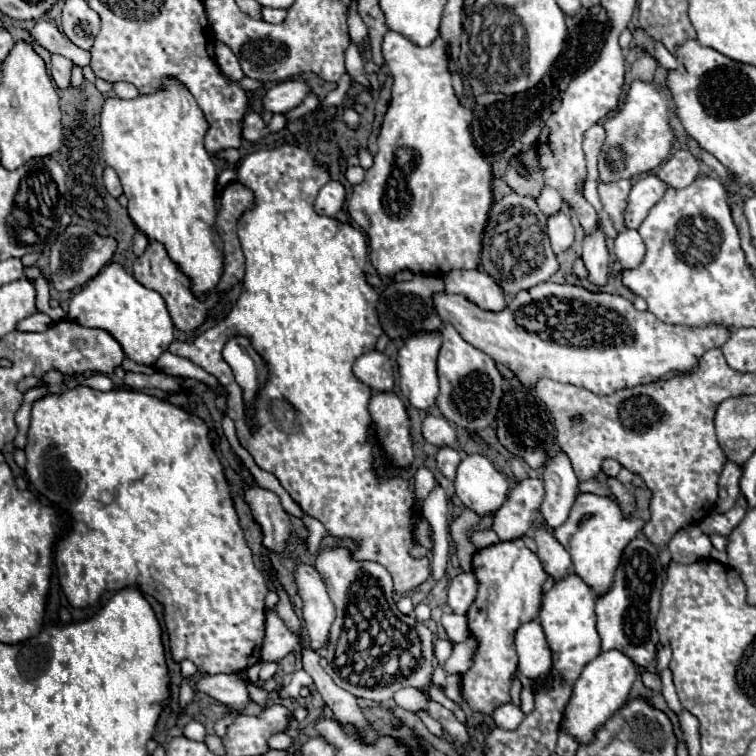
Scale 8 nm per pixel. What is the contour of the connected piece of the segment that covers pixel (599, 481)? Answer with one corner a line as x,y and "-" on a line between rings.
600,473
596,479
592,479
592,481
582,481
580,483
580,491
588,491
588,493
598,493
598,495
612,495
610,493
610,489
608,489
608,485
606,485
606,475
604,473

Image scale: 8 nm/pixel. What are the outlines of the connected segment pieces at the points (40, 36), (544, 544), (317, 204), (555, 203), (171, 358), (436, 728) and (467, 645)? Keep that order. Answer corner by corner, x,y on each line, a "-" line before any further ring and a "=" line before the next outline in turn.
36,21
34,29
32,29
34,37
38,39
38,43
42,47
46,47
50,53
58,53
68,57
74,65
90,65
90,53
86,49
78,49
56,25
52,25
50,21
=
538,525
534,531
534,541
538,545
536,555
544,565
544,571
556,581
566,577
572,571
572,561
568,551
556,541
552,531
546,525
=
330,181
318,191
318,197
314,201
314,209
316,209
318,215
334,217
342,209
344,199
346,199
344,185
338,183
338,181
=
544,187
542,189
542,195
536,199
536,203
538,203
538,207
540,207
540,211
548,217
548,215
554,215
554,213
558,213
560,209
562,209
562,197
560,197
560,193
556,191
556,189
552,189
552,187
=
164,353
158,361
156,361
156,367
164,373
172,373
172,375
178,375
178,377
190,377
190,375
196,375
196,379
204,381
206,385
210,387
220,387
218,379
210,373
206,373
202,367
194,365
192,361
186,361
184,357
178,357
178,355
172,355
172,353
=
419,711
417,715
432,734
438,737
443,737
444,730
442,726
440,725
440,723
438,723
438,721
430,717
430,715
428,715
424,711
=
468,637
464,643
458,643
454,647
454,653
448,657
448,661
444,663
444,671
446,675
454,675
454,673
464,673
470,669
472,665
472,657
476,651
476,639

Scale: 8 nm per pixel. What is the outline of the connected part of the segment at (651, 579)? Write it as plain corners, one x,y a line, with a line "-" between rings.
636,537
626,545
620,565
614,573
612,587
596,597
596,617
598,635
602,639
602,649
618,649
634,659
638,665
646,667
656,657
656,613
660,609
660,591
664,585
664,571
658,559
658,549
644,537

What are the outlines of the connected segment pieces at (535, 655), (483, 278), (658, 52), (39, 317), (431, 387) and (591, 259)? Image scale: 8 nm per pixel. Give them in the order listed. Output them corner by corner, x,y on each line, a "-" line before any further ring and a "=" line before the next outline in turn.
538,619
526,623
518,629
516,653
520,659
520,663
518,663
520,673
532,681
548,675
548,671
552,669
552,651
546,643
544,631
542,631
=
454,269
444,275
446,293
462,295
486,311
502,311
506,307
504,291
494,283
494,279
480,269
460,271
=
656,41
656,45
654,45
654,57
656,57
656,61
658,61
662,67
666,67
666,69
676,69
676,59
674,59
674,55
672,55
662,43
658,43
658,41
=
34,313
18,323
18,331
46,331
52,319
46,313
=
418,333
404,341
404,347
398,351
398,375
400,391
410,401
412,407
420,411
434,411
438,397
438,375
436,375
436,355
440,349
440,333
=
600,223
594,233
584,237
582,247
584,247
582,259
586,263
590,281
596,285
604,285
608,279
608,249
606,249
606,235

